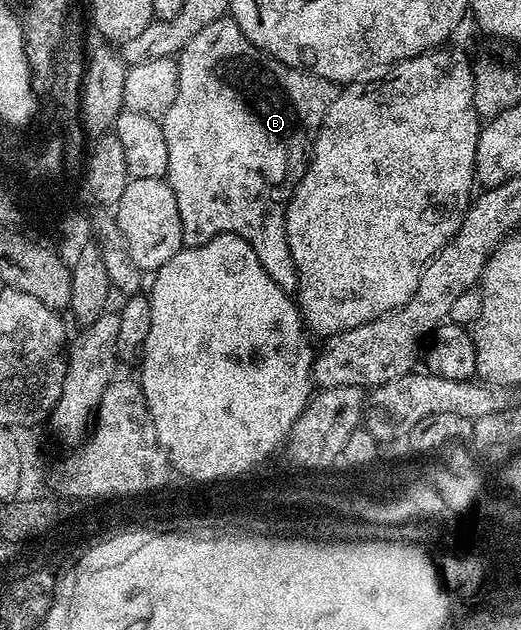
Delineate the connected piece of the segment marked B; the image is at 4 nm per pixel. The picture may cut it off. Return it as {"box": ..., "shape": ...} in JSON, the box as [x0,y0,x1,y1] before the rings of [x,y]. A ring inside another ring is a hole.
{"box":[160,16,339,292],"shape":[[[232,16],[216,18],[203,32],[195,32],[192,40],[186,44],[177,58],[179,68],[179,92],[175,92],[175,104],[167,108],[164,118],[160,119],[163,128],[163,140],[167,142],[167,181],[170,188],[175,192],[175,204],[179,204],[179,220],[181,221],[181,241],[185,246],[202,246],[220,234],[234,234],[247,244],[259,256],[259,264],[283,288],[286,292],[293,292],[297,289],[297,269],[295,260],[291,256],[291,248],[287,244],[287,224],[285,223],[285,207],[289,205],[289,200],[296,190],[298,179],[303,173],[303,167],[311,154],[311,143],[317,133],[317,129],[323,124],[323,116],[327,116],[327,108],[337,98],[339,89],[338,83],[327,80],[318,74],[308,74],[306,70],[296,70],[290,66],[285,66],[281,62],[276,62],[270,58],[239,28],[239,24]]]}

